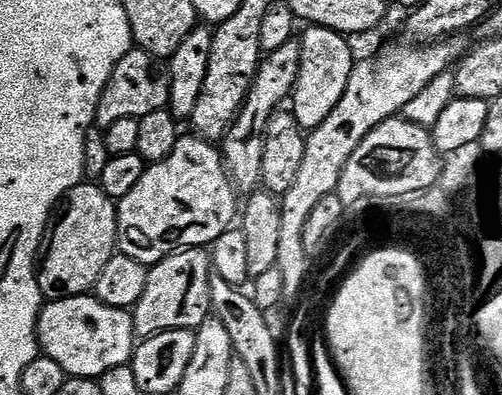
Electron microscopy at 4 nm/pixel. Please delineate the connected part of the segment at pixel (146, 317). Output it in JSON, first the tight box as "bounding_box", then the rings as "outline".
{"bounding_box":[131,247,213,340],"outline":[[[186,247],[173,251],[161,263],[151,264],[145,292],[131,308],[132,328],[141,340],[163,331],[191,331],[210,317],[210,277],[213,275],[210,255],[202,247]]]}

